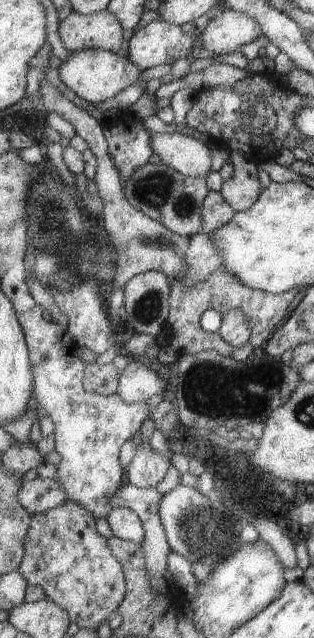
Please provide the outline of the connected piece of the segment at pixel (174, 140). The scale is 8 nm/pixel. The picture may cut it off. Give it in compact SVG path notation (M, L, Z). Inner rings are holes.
M155 133L152 135L152 149L159 155L160 163L186 177L204 177L213 169L211 147L187 134Z

